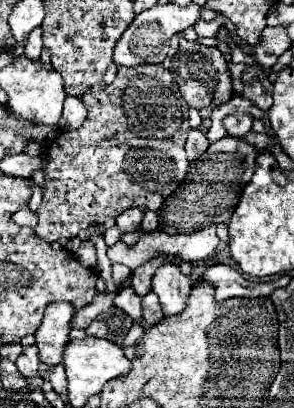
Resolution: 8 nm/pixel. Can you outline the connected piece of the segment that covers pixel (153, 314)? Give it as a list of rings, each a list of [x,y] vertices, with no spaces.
[[[153,292],[145,294],[145,296],[143,296],[143,320],[153,326],[153,324],[157,324],[161,318],[163,318],[163,314],[161,314],[161,306],[159,306],[159,302],[157,302],[157,294],[153,294]]]

